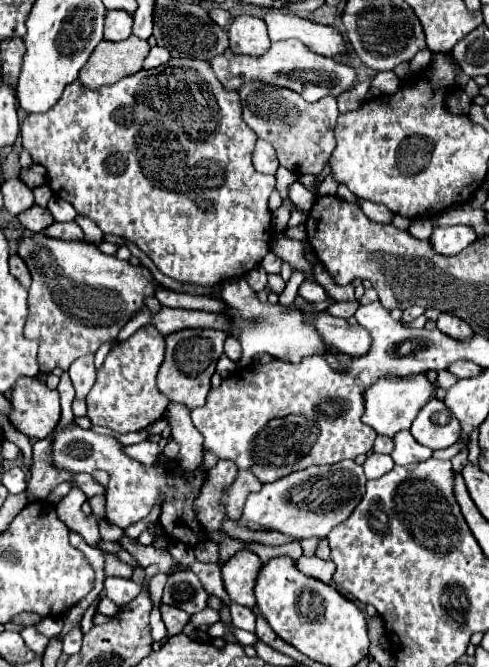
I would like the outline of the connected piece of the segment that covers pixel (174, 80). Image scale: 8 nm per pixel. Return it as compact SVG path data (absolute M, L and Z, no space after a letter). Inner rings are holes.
M171 59L161 67L143 69L133 77L125 77L115 85L101 87L97 91L91 91L81 81L75 81L73 85L65 87L63 97L57 101L57 105L53 105L53 109L49 109L49 113L27 115L21 127L21 137L23 137L23 147L31 153L31 159L47 169L47 183L57 197L71 203L79 215L85 215L91 221L95 221L103 233L113 233L135 243L157 265L161 273L173 279L179 277L177 281L191 281L199 285L223 283L231 277L239 277L239 273L241 275L249 273L253 267L257 267L263 261L263 257L269 251L273 225L271 225L271 211L267 207L267 199L275 191L277 181L273 175L261 175L259 171L255 171L251 163L251 155L253 155L253 141L257 141L257 135L241 121L241 101L237 91L227 91L219 83L207 61Z

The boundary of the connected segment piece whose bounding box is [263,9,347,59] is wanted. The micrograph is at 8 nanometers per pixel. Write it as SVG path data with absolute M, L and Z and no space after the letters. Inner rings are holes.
M267 11L263 15L263 21L269 27L271 41L281 39L299 39L305 47L309 47L317 55L333 57L333 59L345 59L345 41L341 33L333 27L313 23L309 19L303 19L293 13L281 13L281 11Z

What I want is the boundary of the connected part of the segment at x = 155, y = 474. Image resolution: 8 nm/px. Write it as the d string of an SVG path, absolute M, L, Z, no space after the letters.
M71 425L53 435L53 463L67 471L83 471L91 473L95 469L103 469L109 473L110 481L105 489L107 521L113 525L127 529L129 525L141 521L151 513L159 495L161 497L161 515L159 525L167 533L171 541L181 541L189 547L207 539L205 529L197 521L195 499L201 495L201 487L205 485L205 471L193 469L185 471L177 461L165 465L141 465L139 461L127 457L123 453L123 445L113 435L99 435L89 429L81 429L79 425Z

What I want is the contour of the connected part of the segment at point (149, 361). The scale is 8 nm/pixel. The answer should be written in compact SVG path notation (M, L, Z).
M153 325L141 327L127 341L119 341L105 357L101 369L97 371L97 381L85 399L89 421L115 433L131 433L161 419L169 405L169 399L157 387L157 371L163 359L165 337L153 329Z

